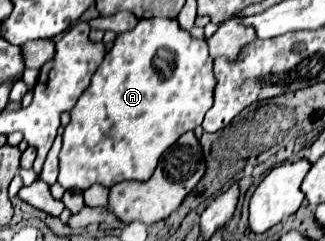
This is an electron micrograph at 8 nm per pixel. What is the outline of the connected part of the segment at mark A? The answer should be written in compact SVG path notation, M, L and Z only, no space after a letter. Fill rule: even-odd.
M142 19L138 25L116 37L114 47L104 57L88 91L70 111L72 121L62 135L60 175L58 183L64 189L86 191L92 185L114 187L122 181L146 181L160 155L178 141L186 131L194 131L206 111L212 107L216 79L212 73L212 57L204 39L192 39L190 33L178 27L176 19Z

